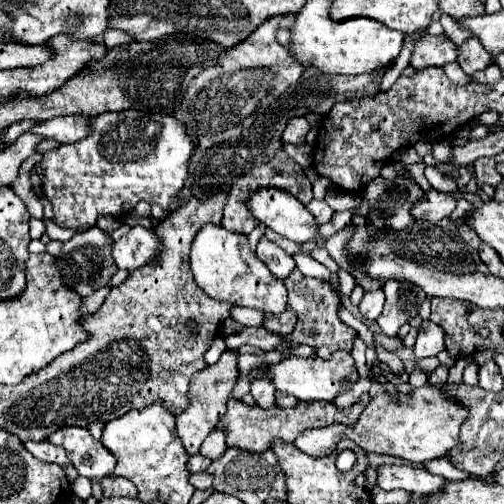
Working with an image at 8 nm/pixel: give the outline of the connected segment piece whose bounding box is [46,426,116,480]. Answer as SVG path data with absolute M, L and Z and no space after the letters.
M64 426L52 432L46 440L66 450L72 466L78 470L80 476L100 480L114 470L116 458L112 458L112 454L108 454L108 450L104 450L98 440L92 440L86 428Z

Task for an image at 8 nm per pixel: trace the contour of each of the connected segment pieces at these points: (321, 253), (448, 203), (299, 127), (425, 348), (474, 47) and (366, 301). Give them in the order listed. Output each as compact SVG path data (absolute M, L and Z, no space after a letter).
M315 248L311 256L321 264L324 264L332 273L337 273L340 270L338 264L331 258L325 248Z
M434 188L424 192L424 198L414 204L412 216L416 220L428 220L428 222L440 222L442 218L450 216L456 208L456 198L452 194L442 194Z
M290 118L286 124L286 130L282 134L282 140L300 146L306 142L306 134L310 130L310 122L306 118Z
M430 320L422 322L420 332L418 332L418 340L414 344L414 356L416 358L436 356L442 350L444 350L444 330Z
M470 38L458 46L456 62L468 76L472 76L476 70L484 70L486 66L490 66L490 54L480 46L480 42Z
M382 290L366 292L358 306L360 306L360 312L366 320L370 320L370 322L376 320L382 314L382 308L384 308L384 292Z

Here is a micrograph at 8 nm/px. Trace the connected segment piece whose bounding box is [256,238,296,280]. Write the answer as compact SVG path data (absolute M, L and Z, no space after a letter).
M262 238L256 248L256 256L266 264L266 268L280 280L286 280L288 274L294 270L294 258L286 254L278 244L270 242L268 238Z

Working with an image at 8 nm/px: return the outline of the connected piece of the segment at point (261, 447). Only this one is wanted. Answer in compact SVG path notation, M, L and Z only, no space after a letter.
M362 394L360 400L350 406L350 408L336 408L330 402L298 402L296 408L272 408L272 410L264 410L260 406L246 406L244 402L236 400L234 396L228 398L226 404L226 414L220 418L220 422L216 424L216 430L226 430L226 444L230 448L240 448L240 450L248 450L248 452L264 452L270 448L270 442L274 438L282 438L284 442L294 442L298 434L302 434L304 430L314 430L314 428L324 428L330 424L348 424L352 426L360 412L368 406L370 396Z

